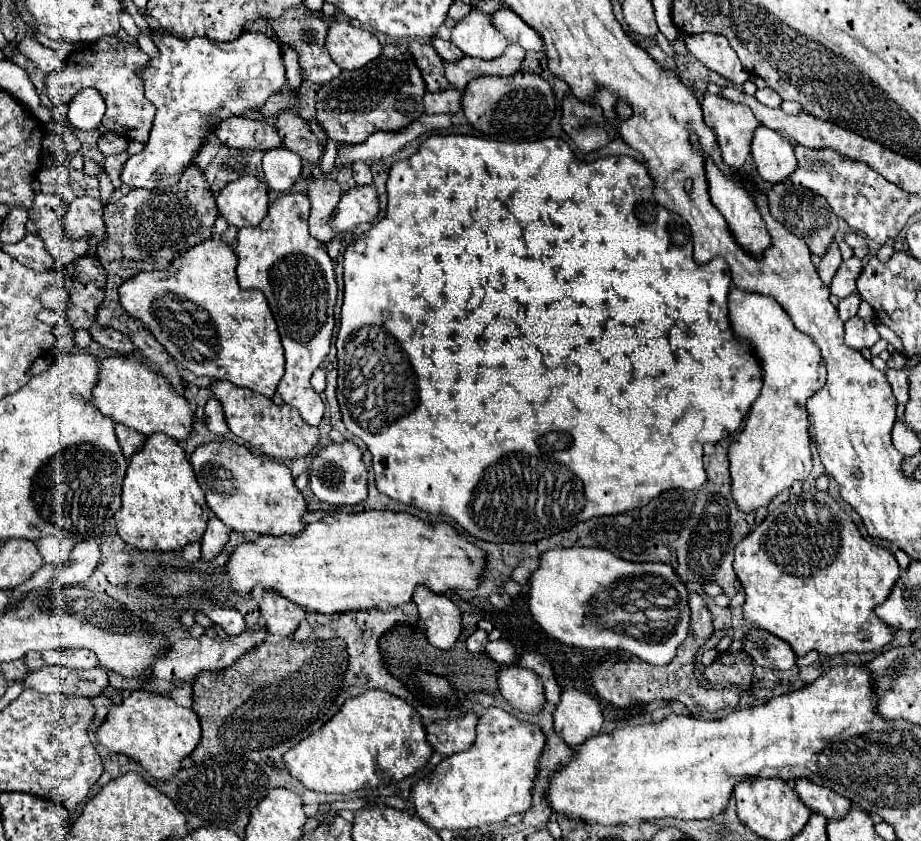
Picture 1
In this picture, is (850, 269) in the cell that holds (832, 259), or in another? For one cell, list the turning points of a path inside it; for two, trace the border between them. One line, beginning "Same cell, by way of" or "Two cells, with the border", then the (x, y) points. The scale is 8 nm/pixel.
Two cells, with the border (830, 285), (833, 276), (837, 273), (837, 270), (841, 265), (842, 260)

